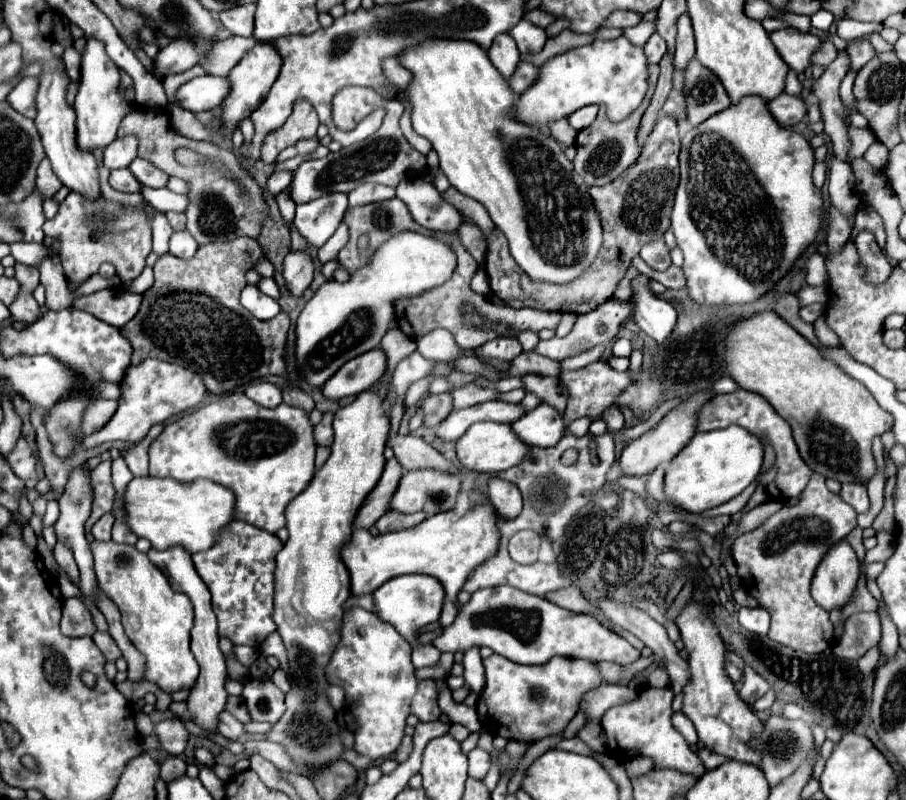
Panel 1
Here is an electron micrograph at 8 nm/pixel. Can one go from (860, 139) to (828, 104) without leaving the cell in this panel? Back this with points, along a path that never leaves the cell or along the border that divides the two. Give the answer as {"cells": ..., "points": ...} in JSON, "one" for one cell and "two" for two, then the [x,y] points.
{"cells":"two","points":[[846,111],[844,113],[844,117],[846,120],[848,135],[850,138],[850,148],[847,154],[848,161]]}

